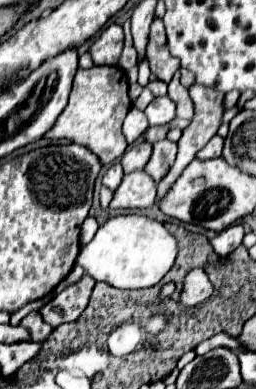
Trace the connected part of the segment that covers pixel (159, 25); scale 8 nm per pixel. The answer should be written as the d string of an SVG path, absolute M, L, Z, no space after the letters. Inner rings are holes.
M155 18L149 30L149 44L147 44L147 58L151 72L163 80L169 82L173 74L179 70L179 58L173 58L167 50L167 40L165 40L165 26L161 18Z

